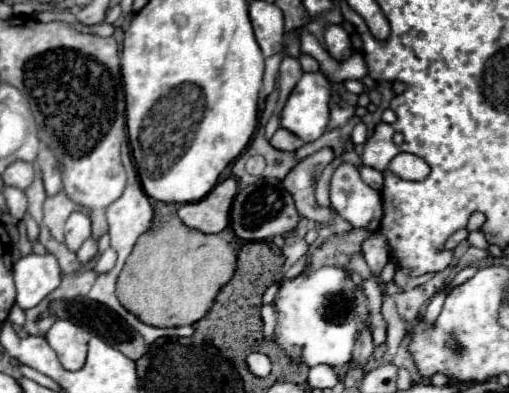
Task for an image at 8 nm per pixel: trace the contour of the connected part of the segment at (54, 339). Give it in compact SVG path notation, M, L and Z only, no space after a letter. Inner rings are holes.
M56 319L56 323L46 333L48 345L56 351L60 363L68 371L78 371L84 367L88 339L90 333L86 329L80 329L72 321L64 319Z

